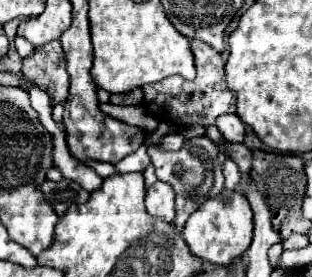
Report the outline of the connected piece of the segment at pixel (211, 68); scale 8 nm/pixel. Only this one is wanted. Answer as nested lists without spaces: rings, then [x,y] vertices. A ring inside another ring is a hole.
[[[191,40],[191,50],[195,56],[195,66],[197,66],[195,80],[165,78],[161,82],[143,86],[143,94],[145,94],[143,104],[161,122],[169,122],[175,126],[193,126],[193,124],[211,126],[215,124],[217,116],[235,112],[237,98],[225,82],[225,62],[221,54],[201,40]]]

